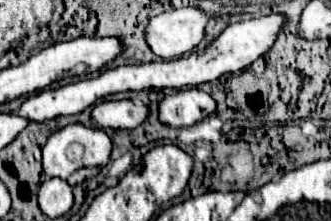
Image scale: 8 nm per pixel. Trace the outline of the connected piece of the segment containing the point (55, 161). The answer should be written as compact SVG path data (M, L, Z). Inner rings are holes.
M70 124L54 132L48 138L46 146L42 148L44 174L48 178L62 178L70 186L78 186L100 174L100 168L110 162L110 152L112 152L112 140L104 130L86 128L82 124Z

